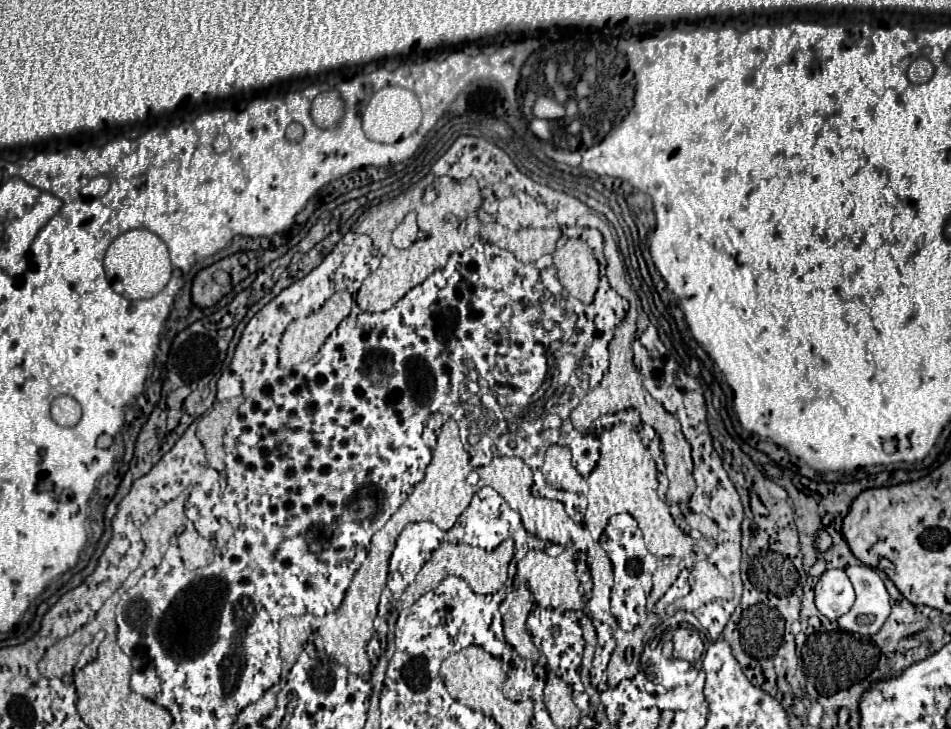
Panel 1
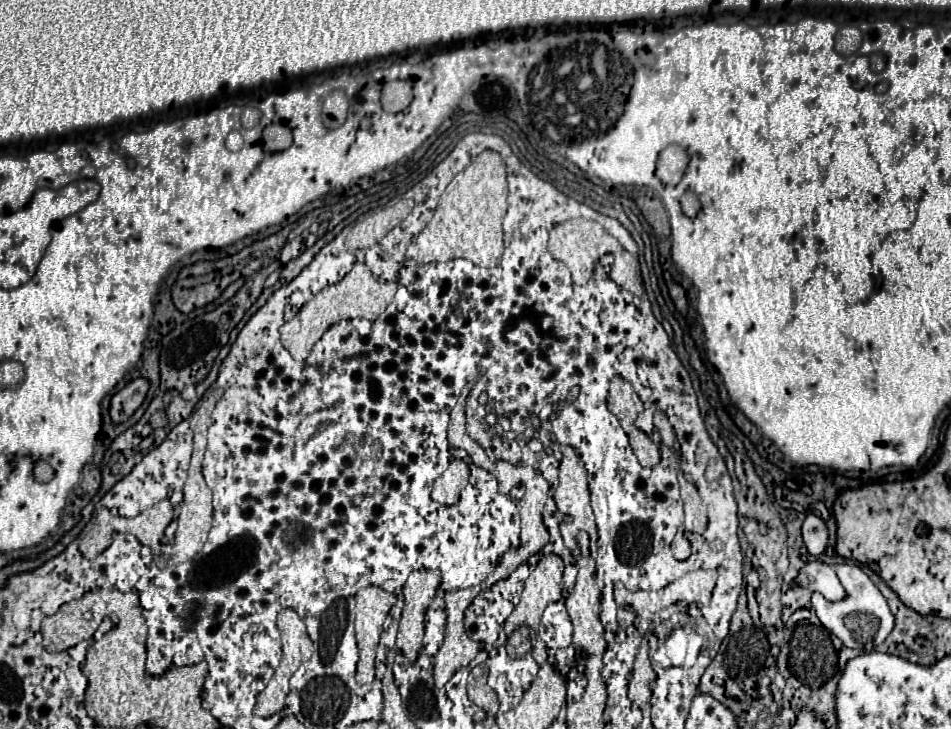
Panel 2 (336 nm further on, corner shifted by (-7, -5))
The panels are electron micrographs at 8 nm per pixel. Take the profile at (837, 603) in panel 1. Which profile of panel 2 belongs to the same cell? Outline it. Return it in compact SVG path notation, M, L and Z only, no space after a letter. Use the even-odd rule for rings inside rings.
M813 560L813 562L807 562L801 570L799 570L799 576L797 576L797 582L801 586L807 586L809 590L813 592L821 592L827 600L831 602L837 602L837 600L843 600L847 598L835 570L821 562L821 560Z

